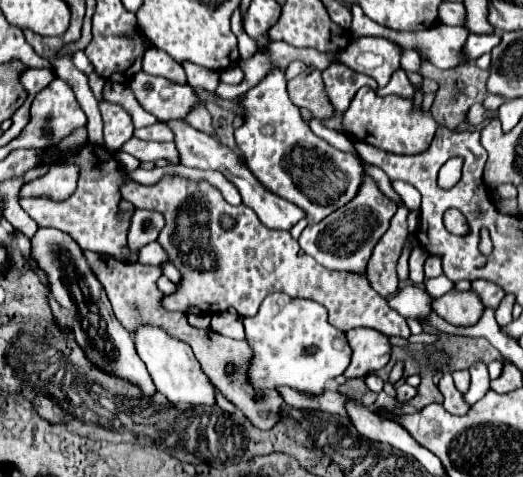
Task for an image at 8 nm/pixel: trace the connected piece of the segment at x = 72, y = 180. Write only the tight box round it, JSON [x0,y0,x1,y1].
[21,162,79,200]

